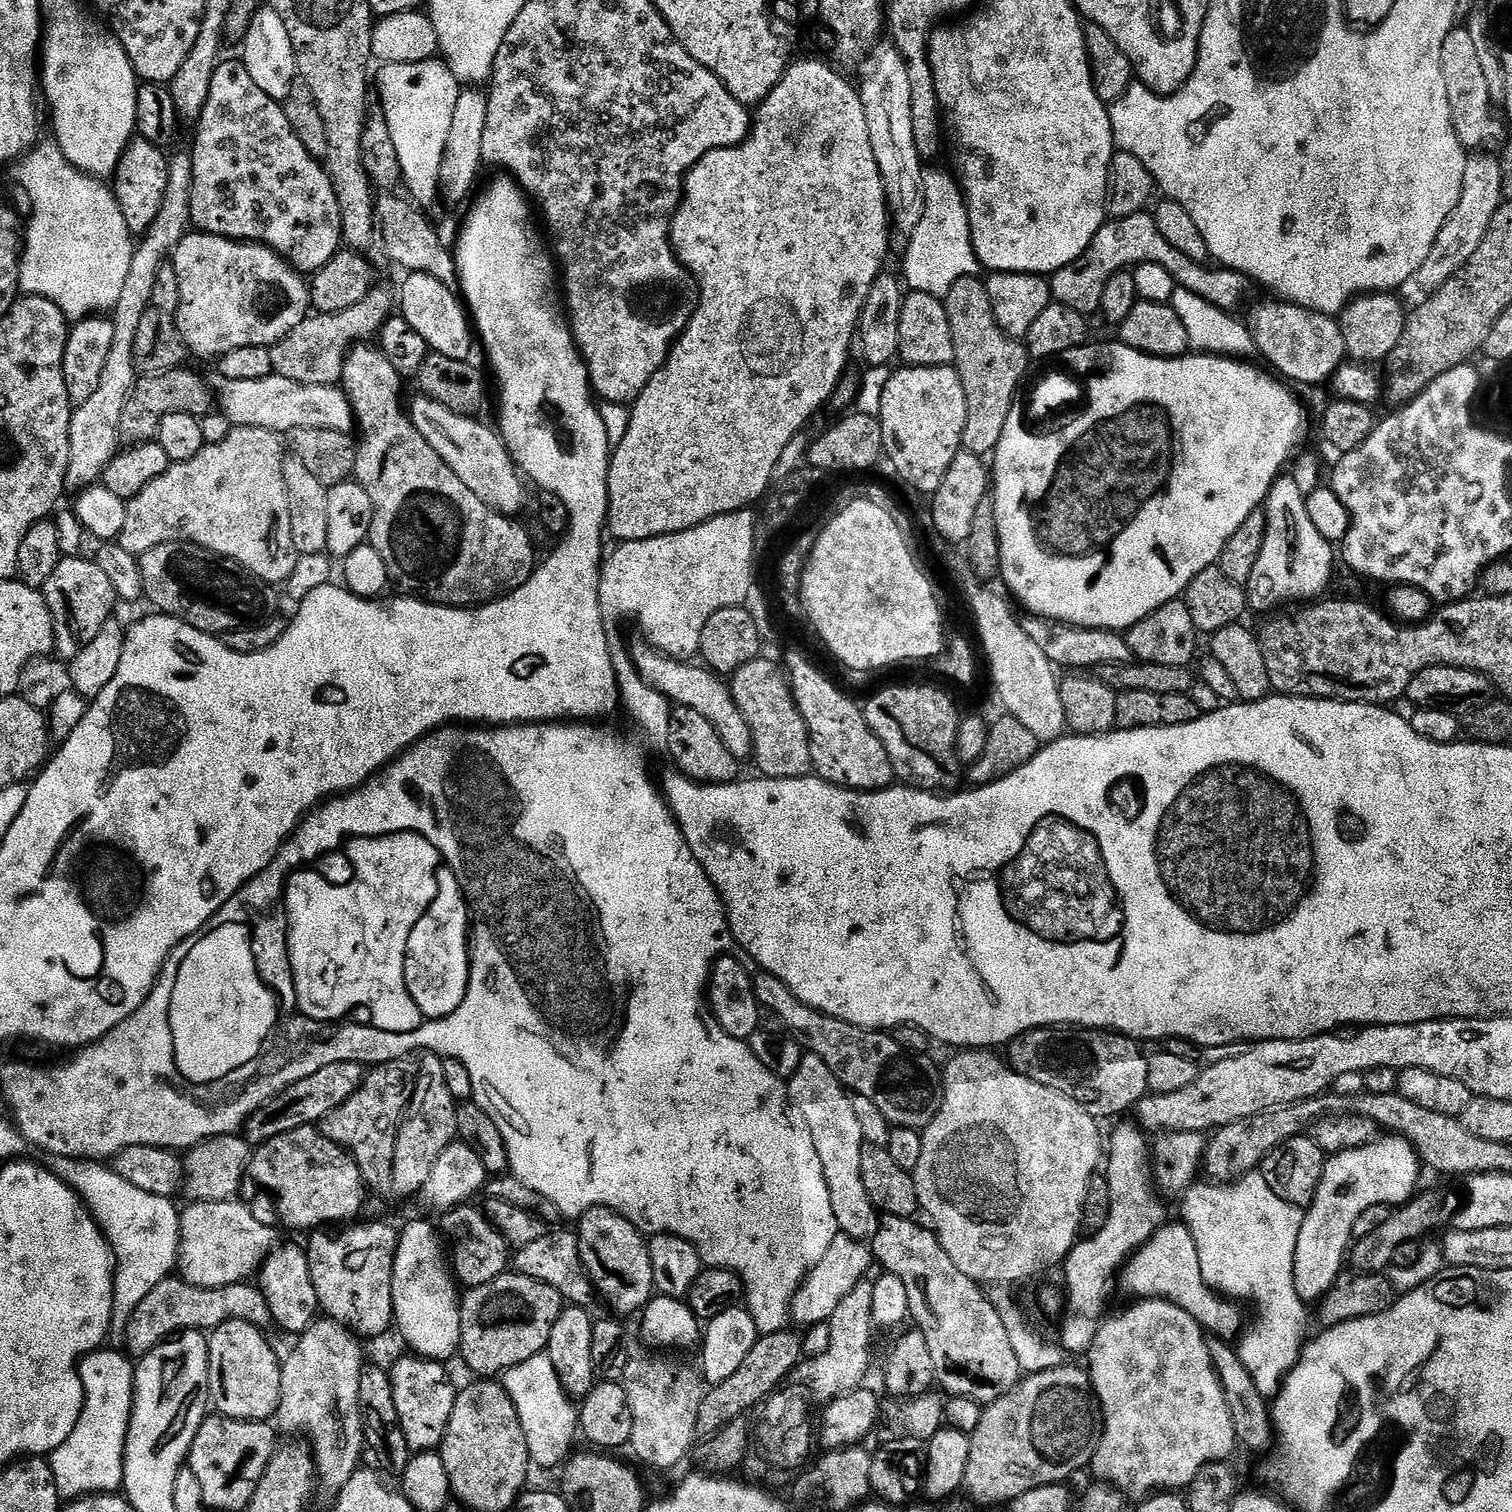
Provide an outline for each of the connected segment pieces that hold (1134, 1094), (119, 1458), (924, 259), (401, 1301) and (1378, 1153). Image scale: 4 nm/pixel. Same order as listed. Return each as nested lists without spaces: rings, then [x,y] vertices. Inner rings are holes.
[[[1057,1026],[1030,1030],[1025,1036],[1019,1036],[1007,1045],[1006,1052],[1009,1052],[1007,1055],[1015,1072],[1034,1082],[1042,1082],[1042,1086],[1050,1086],[1050,1090],[1066,1094],[1085,1108],[1090,1115],[1103,1118],[1103,1116],[1120,1116],[1123,1112],[1131,1113],[1137,1102],[1143,1096],[1149,1095],[1148,1056],[1140,1048],[1143,1047],[1130,1036],[1098,1028]]]
[[[108,1351],[89,1352],[81,1359],[78,1367],[84,1387],[84,1412],[74,1434],[50,1456],[54,1482],[68,1502],[82,1496],[112,1494],[124,1486],[124,1452],[136,1402],[136,1369],[123,1351]]]
[[[932,170],[925,173],[924,217],[916,227],[915,234],[907,241],[908,250],[904,254],[903,279],[907,287],[914,292],[928,292],[941,298],[948,295],[954,282],[964,276],[976,276],[982,268],[972,245],[968,202],[964,199],[957,177],[953,176]]]
[[[424,1220],[410,1221],[404,1229],[399,1229],[398,1235],[400,1241],[394,1262],[395,1327],[400,1327],[405,1342],[415,1355],[448,1362],[460,1347],[462,1292],[450,1267],[445,1245],[437,1229]]]
[[[1391,1134],[1381,1135],[1373,1144],[1337,1152],[1325,1159],[1322,1182],[1318,1182],[1318,1190],[1304,1213],[1302,1234],[1298,1234],[1298,1250],[1294,1250],[1294,1290],[1298,1290],[1298,1298],[1306,1302],[1318,1302],[1328,1293],[1340,1273],[1345,1271],[1350,1245],[1354,1240],[1354,1222],[1358,1222],[1358,1214],[1379,1204],[1399,1206],[1408,1203],[1417,1191],[1420,1168],[1422,1169],[1422,1161],[1412,1143]]]

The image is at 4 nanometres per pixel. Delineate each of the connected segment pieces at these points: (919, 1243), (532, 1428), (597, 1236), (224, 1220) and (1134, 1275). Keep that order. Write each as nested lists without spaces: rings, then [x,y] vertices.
[[[885,1215],[879,1219],[878,1234],[870,1242],[872,1255],[884,1272],[894,1274],[894,1278],[900,1278],[906,1286],[908,1314],[911,1323],[916,1323],[913,1325],[926,1338],[926,1347],[930,1349],[930,1359],[934,1362],[936,1371],[936,1384],[949,1397],[970,1398],[985,1406],[1014,1391],[1020,1384],[1022,1371],[1017,1355],[1014,1354],[1013,1343],[1010,1342],[1009,1331],[999,1317],[995,1303],[991,1299],[988,1301],[988,1296],[984,1293],[987,1291],[976,1281],[966,1278],[958,1266],[954,1266],[950,1254],[942,1250],[942,1242],[931,1227],[923,1228],[916,1224],[915,1219]]]
[[[546,1354],[526,1358],[526,1362],[503,1373],[502,1383],[518,1410],[531,1463],[540,1468],[563,1465],[570,1455],[572,1439],[578,1436],[578,1408],[573,1397],[564,1391],[552,1359]]]
[[[591,1208],[578,1218],[580,1228],[575,1229],[580,1240],[580,1257],[595,1291],[604,1295],[604,1300],[620,1318],[643,1313],[656,1292],[654,1266],[650,1258],[645,1233],[635,1228],[625,1216],[609,1208]]]
[[[239,1199],[223,1200],[222,1202],[192,1202],[185,1207],[180,1213],[180,1258],[178,1261],[179,1275],[187,1281],[188,1284],[193,1284],[199,1288],[225,1288],[226,1286],[234,1286],[235,1284],[243,1284],[251,1281],[253,1277],[259,1273],[264,1267],[264,1259],[271,1254],[272,1249],[277,1247],[278,1239],[276,1240],[276,1232],[268,1224],[263,1224],[250,1209],[244,1204],[239,1204]]]
[[[1161,1230],[1128,1259],[1119,1277],[1118,1288],[1122,1293],[1142,1300],[1169,1300],[1171,1304],[1179,1304],[1186,1314],[1190,1314],[1200,1323],[1205,1333],[1216,1336],[1239,1337],[1245,1331],[1246,1320],[1233,1301],[1219,1295],[1199,1278],[1193,1278],[1188,1288],[1180,1292],[1180,1240],[1172,1232]]]

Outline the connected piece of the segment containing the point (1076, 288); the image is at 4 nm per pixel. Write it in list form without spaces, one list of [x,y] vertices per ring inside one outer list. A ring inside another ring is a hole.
[[[1143,211],[1121,220],[1109,219],[1100,227],[1098,234],[1094,234],[1090,246],[1077,260],[1051,273],[1052,299],[1057,304],[1070,306],[1085,314],[1095,313],[1102,302],[1102,290],[1106,290],[1106,282],[1110,282],[1114,274],[1132,270],[1144,263],[1157,263],[1164,267],[1179,287],[1190,290],[1190,294],[1202,297],[1210,302],[1210,306],[1218,306],[1218,310],[1229,314],[1235,313],[1235,308],[1248,296],[1249,277],[1233,268],[1205,266],[1194,262],[1194,258],[1186,258],[1186,254],[1175,248],[1172,241],[1162,238],[1155,215]]]

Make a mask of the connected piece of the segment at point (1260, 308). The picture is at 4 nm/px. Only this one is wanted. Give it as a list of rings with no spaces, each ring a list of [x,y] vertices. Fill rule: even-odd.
[[[1279,298],[1268,299],[1272,300],[1264,300],[1261,304],[1254,305],[1252,313],[1246,317],[1257,353],[1261,357],[1264,355],[1273,364],[1271,367],[1293,385],[1327,385],[1346,363],[1348,356],[1339,319],[1309,308],[1300,308],[1297,304],[1285,303]]]

